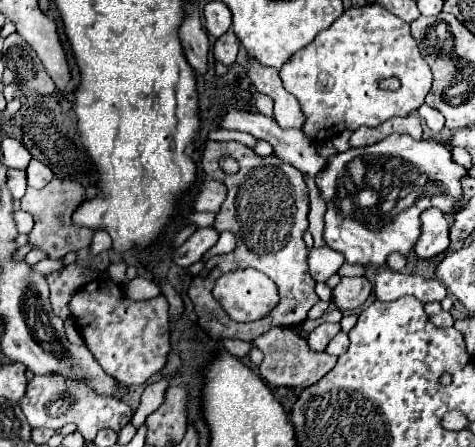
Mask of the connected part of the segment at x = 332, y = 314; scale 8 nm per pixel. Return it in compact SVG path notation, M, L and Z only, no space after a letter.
M331 300L330 305L328 309L325 311L325 315L319 319L319 321L315 321L315 323L324 323L324 322L332 322L332 323L338 323L342 319L343 315L338 310L337 307L335 307L335 304L333 300Z

